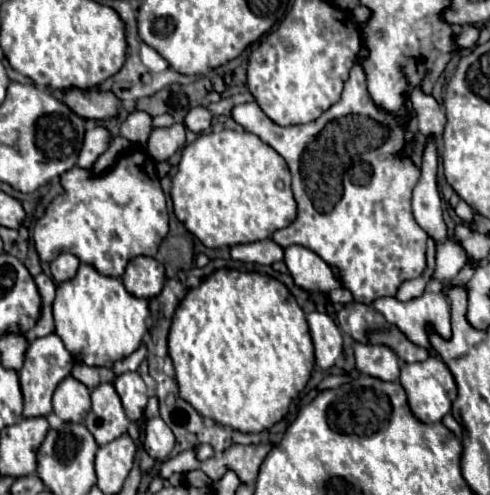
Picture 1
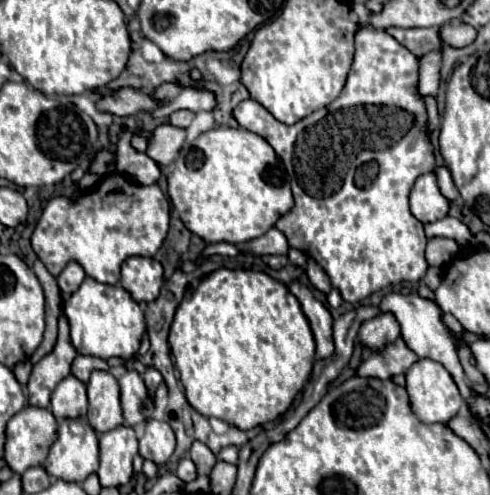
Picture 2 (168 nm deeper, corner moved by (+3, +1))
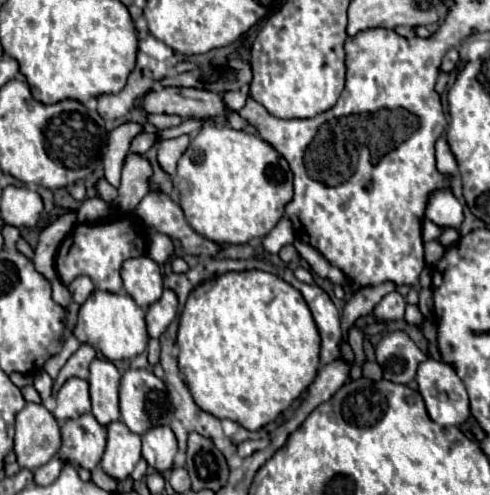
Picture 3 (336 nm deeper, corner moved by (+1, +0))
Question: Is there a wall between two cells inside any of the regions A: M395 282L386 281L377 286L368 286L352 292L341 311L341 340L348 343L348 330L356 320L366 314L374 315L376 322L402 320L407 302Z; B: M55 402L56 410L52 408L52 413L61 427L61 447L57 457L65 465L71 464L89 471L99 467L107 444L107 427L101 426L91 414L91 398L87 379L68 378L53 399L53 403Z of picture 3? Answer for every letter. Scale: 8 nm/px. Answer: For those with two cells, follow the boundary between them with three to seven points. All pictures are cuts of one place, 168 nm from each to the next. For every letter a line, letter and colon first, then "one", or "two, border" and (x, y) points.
A: two, border (398, 290), (390, 291), (373, 308), (373, 312)
B: two, border (90, 412), (82, 413), (76, 418), (64, 420), (60, 424)

